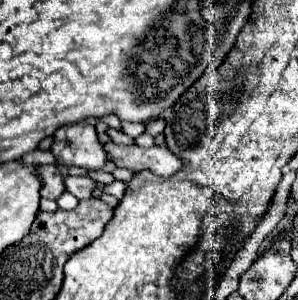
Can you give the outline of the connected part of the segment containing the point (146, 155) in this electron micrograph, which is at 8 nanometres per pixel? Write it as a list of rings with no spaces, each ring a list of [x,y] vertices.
[[[114,142],[104,144],[106,154],[112,158],[112,162],[118,168],[128,168],[134,174],[142,170],[150,170],[156,176],[170,178],[182,168],[180,158],[176,158],[168,146],[152,146],[152,148],[140,148],[140,146],[120,146]]]

